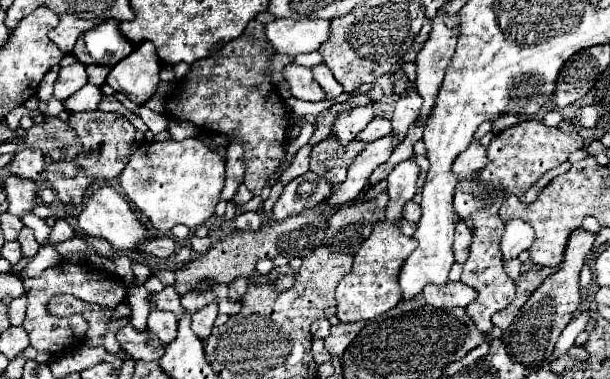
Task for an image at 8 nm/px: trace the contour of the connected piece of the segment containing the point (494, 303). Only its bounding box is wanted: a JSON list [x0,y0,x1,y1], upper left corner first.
[454,119,584,333]

